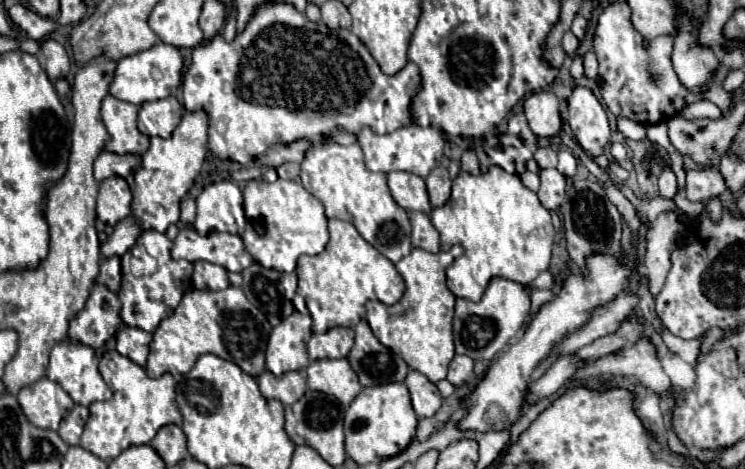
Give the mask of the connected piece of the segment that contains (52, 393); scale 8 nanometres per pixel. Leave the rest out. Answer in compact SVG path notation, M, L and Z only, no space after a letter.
M48 377L22 387L18 393L18 403L32 425L54 431L74 407L70 395L66 395L66 391L62 391L62 387L58 387L58 383L50 381Z

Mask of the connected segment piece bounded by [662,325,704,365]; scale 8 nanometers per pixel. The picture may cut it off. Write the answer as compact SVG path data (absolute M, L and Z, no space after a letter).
M662 325L662 339L664 339L666 347L668 347L672 353L676 353L678 357L682 357L686 363L694 365L696 359L698 359L698 347L702 345L704 335L696 337L696 339L680 339L680 337L672 335L672 333Z

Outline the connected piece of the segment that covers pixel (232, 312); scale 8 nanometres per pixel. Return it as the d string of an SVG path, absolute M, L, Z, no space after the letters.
M230 285L224 291L190 289L182 297L180 305L172 311L172 315L162 319L154 331L146 373L150 377L160 377L164 373L188 373L198 355L212 353L236 363L248 375L258 377L262 371L266 371L264 353L270 331L272 327L266 315L262 315L246 299L246 295L242 295L240 287Z

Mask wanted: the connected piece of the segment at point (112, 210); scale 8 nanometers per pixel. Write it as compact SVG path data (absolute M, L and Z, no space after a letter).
M110 177L100 183L96 213L108 225L116 225L132 213L132 193L122 177Z

